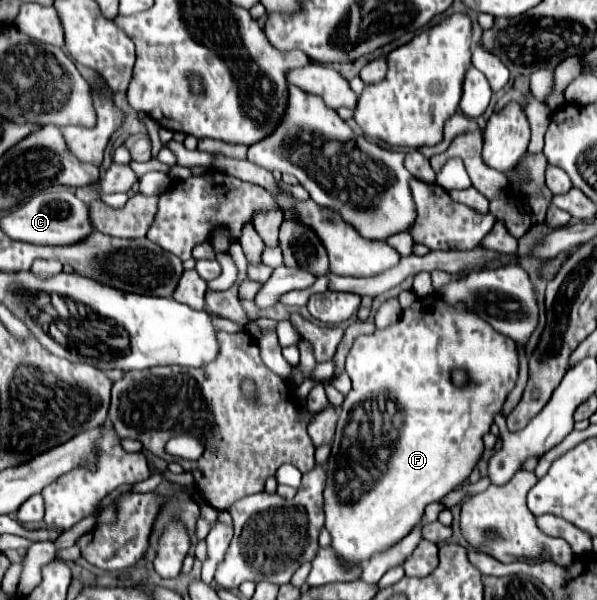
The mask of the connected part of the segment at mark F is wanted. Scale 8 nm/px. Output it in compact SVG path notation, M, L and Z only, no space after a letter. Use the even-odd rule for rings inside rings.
M429 294L429 296L417 298L409 308L405 308L401 318L395 324L391 324L383 330L375 330L373 334L357 336L349 354L347 354L345 370L351 378L351 392L345 396L341 410L339 410L339 422L337 422L337 434L333 438L333 450L331 450L331 456L325 464L325 472L327 472L325 528L329 530L329 534L333 538L333 550L339 554L339 558L345 562L345 566L361 566L371 558L373 552L385 550L385 548L397 544L403 536L407 536L421 522L423 510L427 504L437 502L447 492L451 492L459 484L463 484L463 480L467 480L467 476L471 474L471 470L475 468L475 464L479 462L479 458L483 454L483 436L489 432L489 428L495 420L495 414L501 412L507 394L513 390L513 386L517 382L519 354L517 354L515 340L511 340L509 336L497 334L497 330L493 330L475 312L469 312L469 308L463 302L449 304L439 294ZM453 370L463 370L467 374L465 386L453 384L453 380L451 380ZM377 390L393 390L393 398L389 394L381 394L381 396L373 398L373 394L377 394ZM397 406L401 406L401 410L405 410L405 426L403 426L403 414L397 412Z

